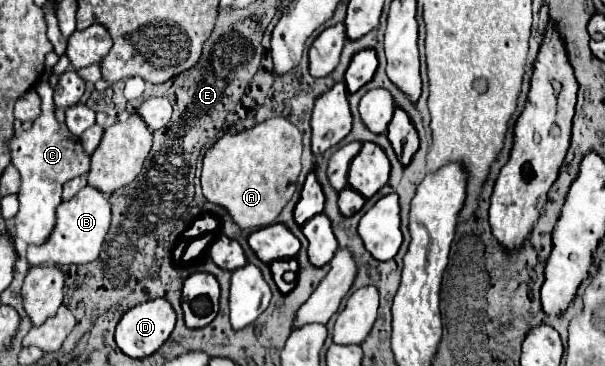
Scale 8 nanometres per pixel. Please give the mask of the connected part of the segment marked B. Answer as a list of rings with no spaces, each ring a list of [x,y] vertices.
[[[86,185],[74,199],[62,201],[62,205],[56,211],[56,227],[50,235],[50,239],[40,247],[28,247],[26,261],[28,267],[36,267],[40,263],[58,263],[58,265],[72,265],[72,263],[90,263],[98,259],[102,241],[110,229],[112,221],[112,205],[110,197],[102,193],[100,189],[94,189]]]

